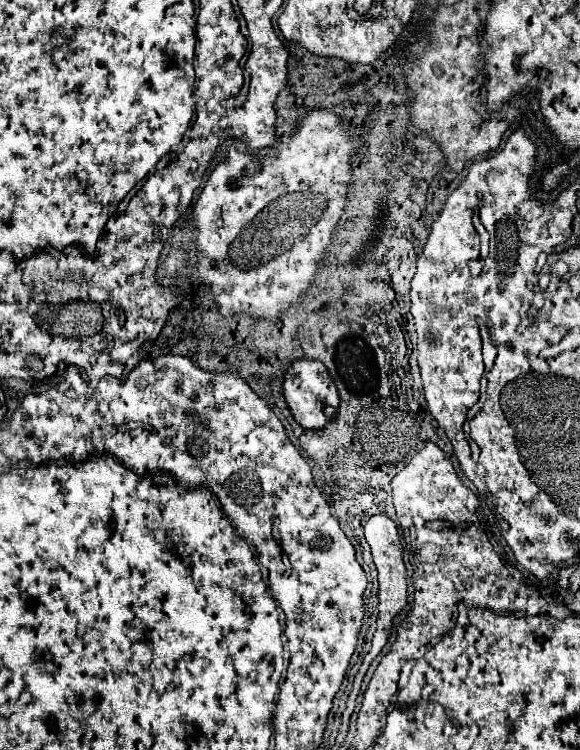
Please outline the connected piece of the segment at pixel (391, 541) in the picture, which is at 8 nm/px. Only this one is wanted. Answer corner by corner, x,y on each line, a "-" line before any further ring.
376,514
372,516
366,526
364,526
364,532
366,532
366,540
372,548
372,560
378,568
378,584
380,584
380,614
378,614
378,628
374,632
374,640
372,640
372,648
370,652
366,654
364,662
372,662
380,650
384,648
384,644
388,642
388,636
392,632
392,620
404,610
406,602
408,602
408,586
406,586
406,566
404,566
404,560
402,560
402,544
400,544
400,536
398,536
398,530
396,530
396,524
384,516
384,514

